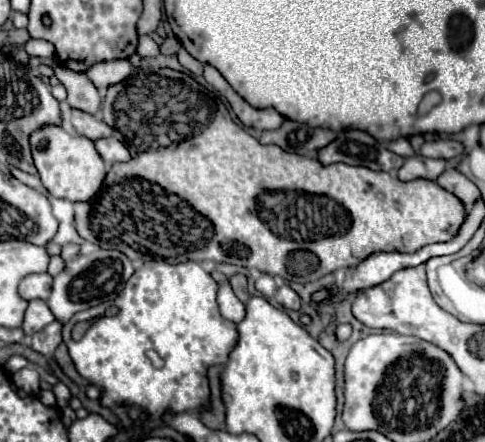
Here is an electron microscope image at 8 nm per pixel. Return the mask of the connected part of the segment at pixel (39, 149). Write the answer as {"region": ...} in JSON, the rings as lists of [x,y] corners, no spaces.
{"region":[[[48,126],[34,132],[34,136],[30,136],[30,144],[40,180],[50,196],[70,202],[88,202],[98,194],[108,170],[104,160],[98,156],[92,140],[86,140],[82,136],[70,136],[64,128]]]}

